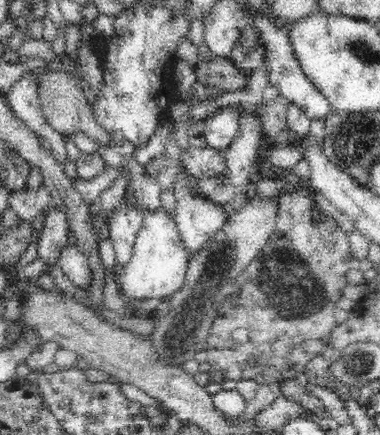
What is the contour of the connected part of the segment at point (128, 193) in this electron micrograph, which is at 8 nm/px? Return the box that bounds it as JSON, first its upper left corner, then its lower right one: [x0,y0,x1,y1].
[124,157,163,212]

